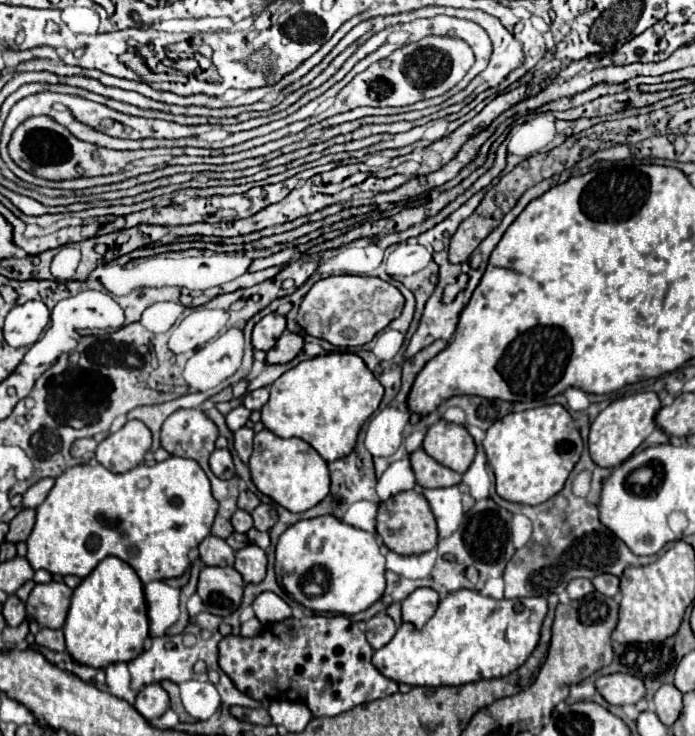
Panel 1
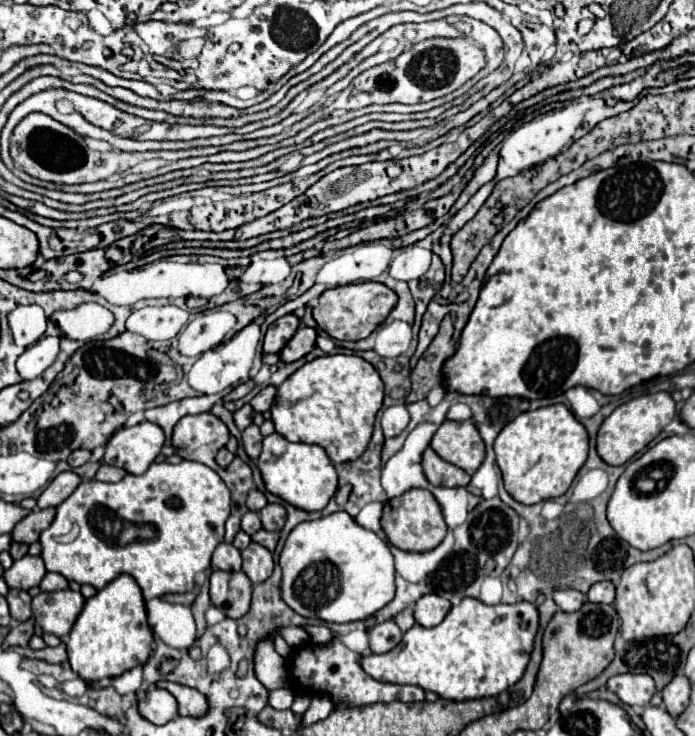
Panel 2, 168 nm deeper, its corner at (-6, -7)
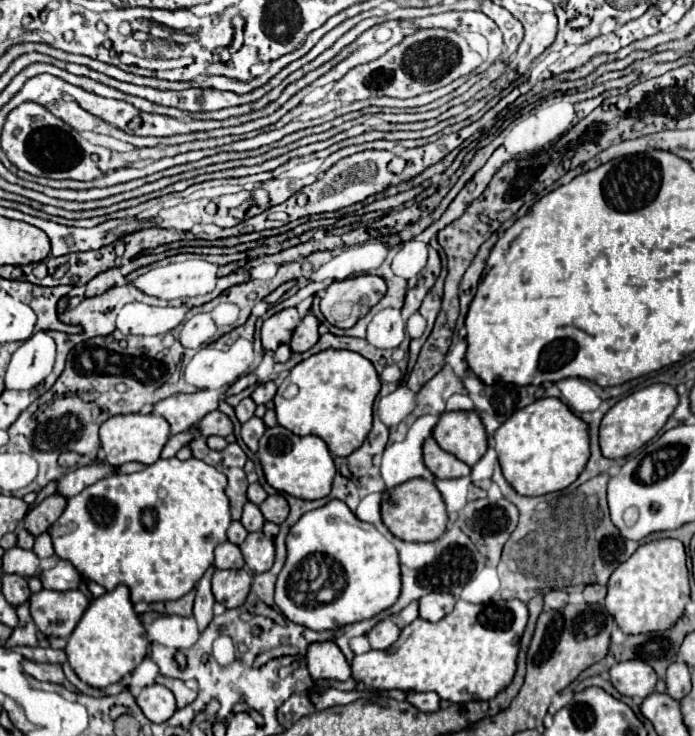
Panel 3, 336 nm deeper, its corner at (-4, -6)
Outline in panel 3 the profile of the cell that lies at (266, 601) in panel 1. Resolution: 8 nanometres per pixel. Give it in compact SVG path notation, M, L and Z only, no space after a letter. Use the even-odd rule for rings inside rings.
M332 640L316 642L312 644L312 648L316 650L316 664L308 664L308 670L314 678L340 680L340 682L352 678L352 668L348 660Z

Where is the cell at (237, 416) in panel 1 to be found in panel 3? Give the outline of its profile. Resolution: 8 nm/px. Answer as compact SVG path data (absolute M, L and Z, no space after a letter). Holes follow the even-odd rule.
M244 398L234 410L236 410L236 418L240 420L240 424L244 424L244 422L248 422L248 420L254 416L256 404L254 404L252 398Z

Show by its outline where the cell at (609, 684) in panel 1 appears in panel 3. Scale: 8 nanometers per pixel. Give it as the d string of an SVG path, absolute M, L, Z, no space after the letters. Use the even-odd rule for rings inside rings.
M640 660L618 662L610 668L610 682L622 696L646 698L648 694L654 692L656 680L658 678L652 666Z

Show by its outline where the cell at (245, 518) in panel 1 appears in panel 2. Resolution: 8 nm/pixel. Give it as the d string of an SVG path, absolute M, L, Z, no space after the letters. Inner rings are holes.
M248 511L244 517L242 517L242 531L246 531L248 535L254 535L256 531L262 529L262 523L260 523L260 515L256 511Z

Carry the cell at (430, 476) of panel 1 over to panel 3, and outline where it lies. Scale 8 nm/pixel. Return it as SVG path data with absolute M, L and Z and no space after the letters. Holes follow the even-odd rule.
M434 438L424 442L424 464L436 478L462 478L470 476L470 466L460 462L456 456L444 452Z

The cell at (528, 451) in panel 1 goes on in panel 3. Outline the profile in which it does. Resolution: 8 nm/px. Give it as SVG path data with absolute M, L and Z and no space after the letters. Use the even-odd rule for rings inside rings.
M540 398L518 410L496 430L494 440L504 478L522 496L564 490L578 478L590 458L586 422L558 398Z

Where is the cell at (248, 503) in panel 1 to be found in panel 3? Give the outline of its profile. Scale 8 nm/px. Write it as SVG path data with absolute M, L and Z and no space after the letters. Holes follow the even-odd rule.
M256 482L256 484L250 484L248 486L248 500L252 502L252 504L256 504L256 506L260 506L264 500L266 500L266 492L264 492L264 488Z

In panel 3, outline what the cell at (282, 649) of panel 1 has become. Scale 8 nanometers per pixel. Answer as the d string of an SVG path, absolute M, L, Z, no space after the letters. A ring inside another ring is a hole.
M408 690L406 700L422 712L434 712L440 708L440 696L436 692L416 692Z

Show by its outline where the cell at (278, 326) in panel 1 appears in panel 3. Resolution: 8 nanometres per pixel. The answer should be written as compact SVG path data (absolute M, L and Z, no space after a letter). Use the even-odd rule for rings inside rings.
M286 308L262 324L262 346L264 350L276 350L280 344L288 344L292 338L292 332L300 324L300 314L296 308Z

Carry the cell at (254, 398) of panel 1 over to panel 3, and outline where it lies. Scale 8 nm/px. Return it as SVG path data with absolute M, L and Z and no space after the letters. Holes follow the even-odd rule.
M270 380L270 382L266 382L266 384L260 384L260 386L252 392L252 400L254 400L256 404L268 404L268 402L274 398L274 394L276 394L276 384Z

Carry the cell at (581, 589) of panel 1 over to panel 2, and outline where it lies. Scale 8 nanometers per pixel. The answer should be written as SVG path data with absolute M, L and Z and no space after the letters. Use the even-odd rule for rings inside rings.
M564 589L564 591L554 591L552 595L554 603L558 605L560 611L578 611L578 607L582 607L584 603L584 595L580 591L574 591L574 589Z

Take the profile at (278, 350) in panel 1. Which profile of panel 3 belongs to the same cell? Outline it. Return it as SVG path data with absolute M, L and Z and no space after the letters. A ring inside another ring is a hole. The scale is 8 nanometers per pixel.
M308 312L302 318L302 322L298 324L298 328L294 330L292 340L290 340L290 348L294 354L300 354L300 352L310 350L316 342L318 342L318 320L312 312Z

